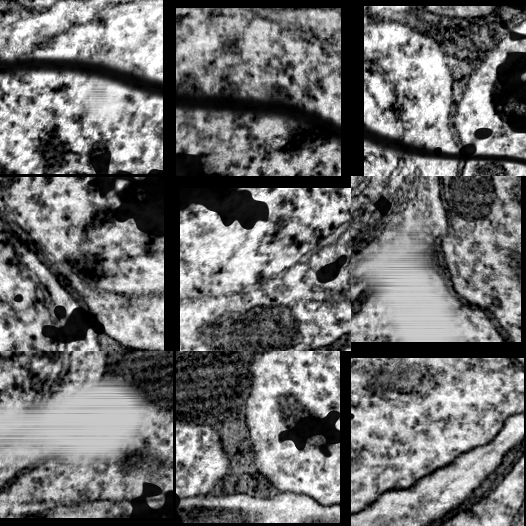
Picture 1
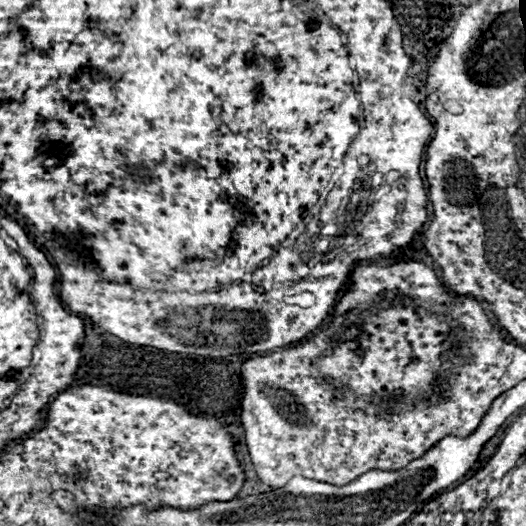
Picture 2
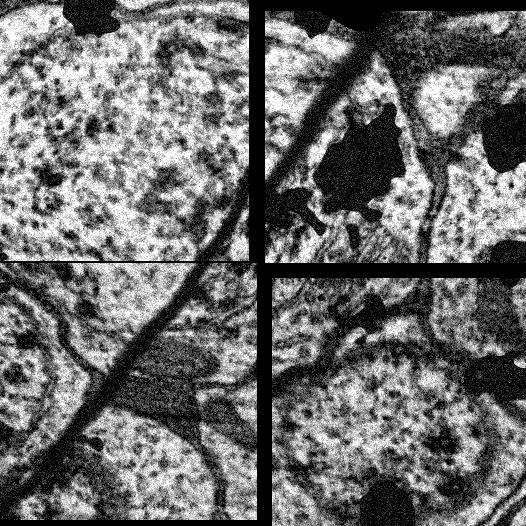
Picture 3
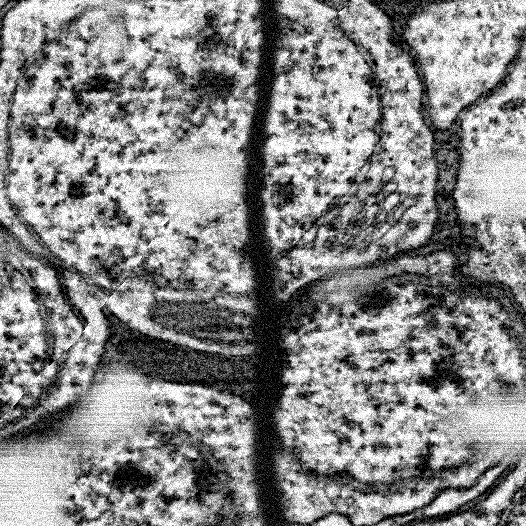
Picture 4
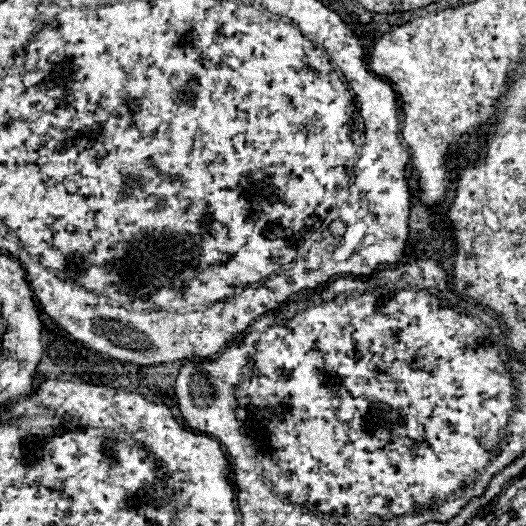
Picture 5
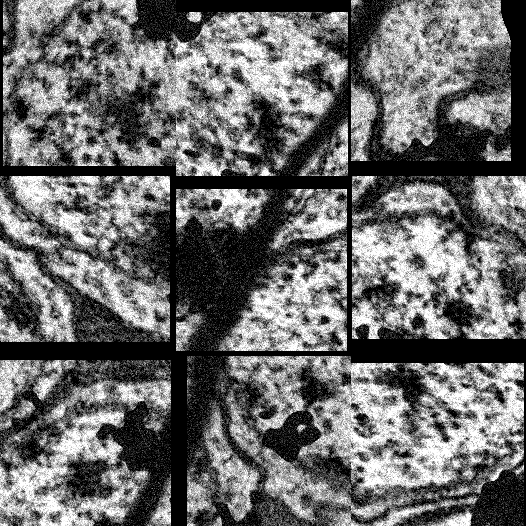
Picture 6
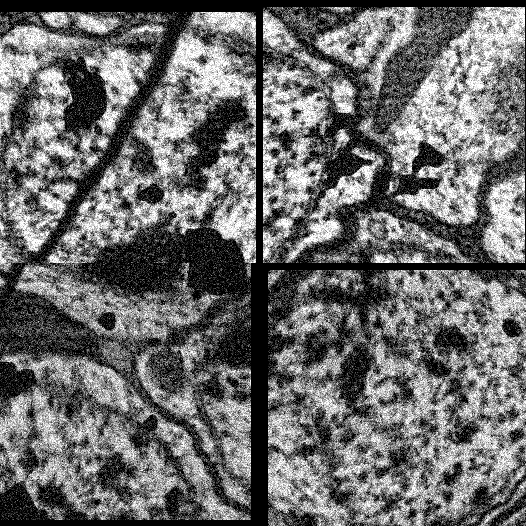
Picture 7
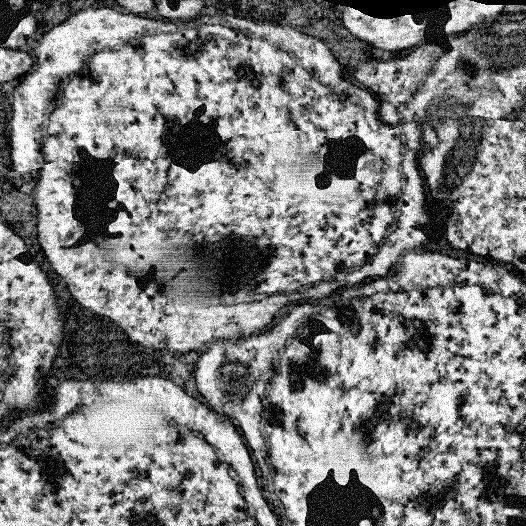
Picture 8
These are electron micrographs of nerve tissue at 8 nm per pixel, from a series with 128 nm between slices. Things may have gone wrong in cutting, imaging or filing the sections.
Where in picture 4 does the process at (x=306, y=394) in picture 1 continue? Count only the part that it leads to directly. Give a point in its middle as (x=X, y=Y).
(x=381, y=389)

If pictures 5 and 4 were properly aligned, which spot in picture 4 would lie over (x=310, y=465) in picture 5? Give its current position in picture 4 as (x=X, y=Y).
(x=318, y=446)

